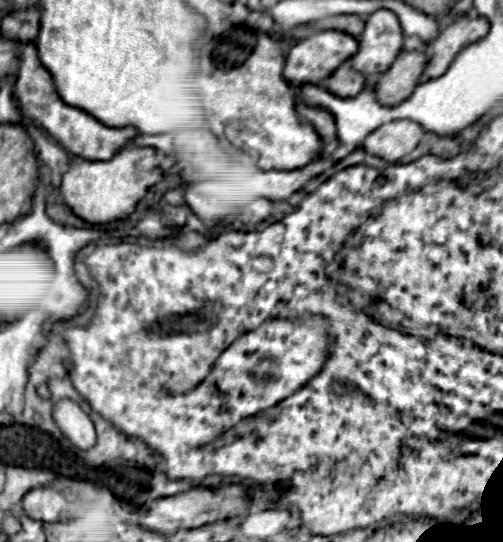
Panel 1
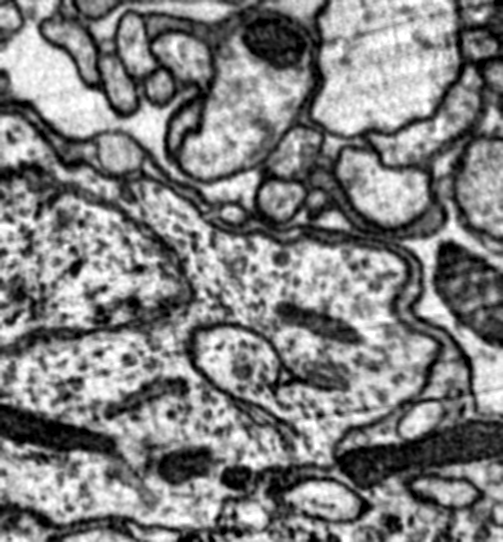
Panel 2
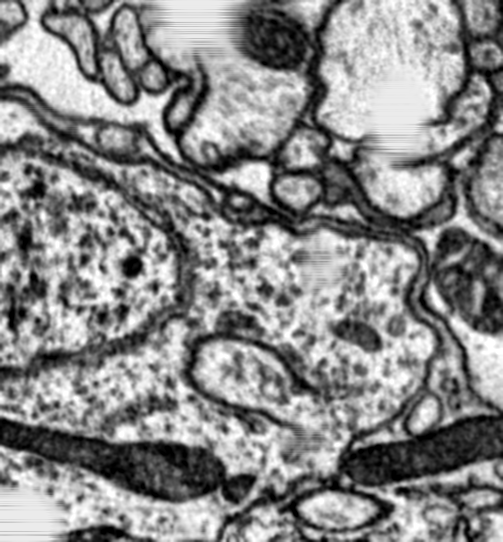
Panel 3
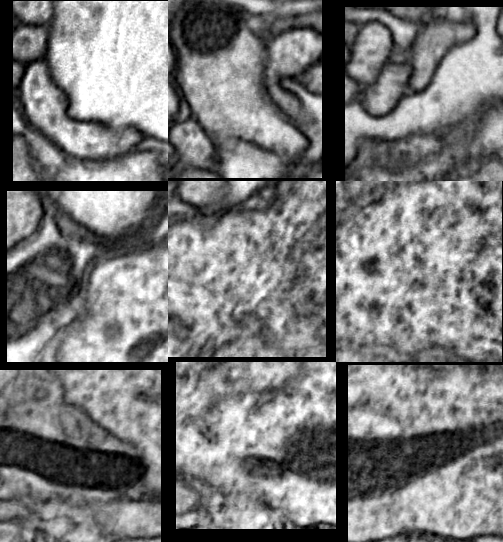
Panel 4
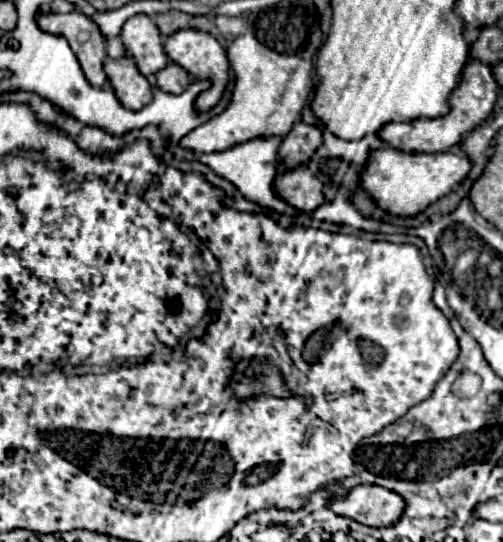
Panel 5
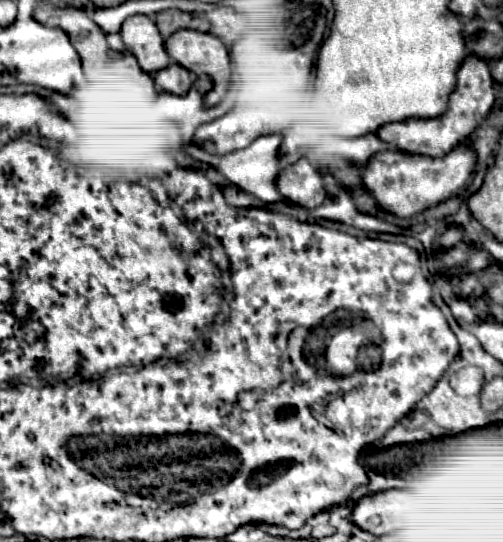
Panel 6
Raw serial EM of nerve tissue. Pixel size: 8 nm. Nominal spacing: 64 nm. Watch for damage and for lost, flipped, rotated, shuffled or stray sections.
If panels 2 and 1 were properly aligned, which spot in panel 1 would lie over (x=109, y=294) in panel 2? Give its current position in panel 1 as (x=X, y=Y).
(x=397, y=295)

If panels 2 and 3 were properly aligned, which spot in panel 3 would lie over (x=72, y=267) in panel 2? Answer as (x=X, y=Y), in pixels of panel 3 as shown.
(x=69, y=263)

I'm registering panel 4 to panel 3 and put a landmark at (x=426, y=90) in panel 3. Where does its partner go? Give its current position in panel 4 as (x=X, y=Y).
(x=89, y=83)

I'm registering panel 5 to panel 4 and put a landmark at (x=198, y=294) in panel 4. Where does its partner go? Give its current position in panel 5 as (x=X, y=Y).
(x=297, y=308)

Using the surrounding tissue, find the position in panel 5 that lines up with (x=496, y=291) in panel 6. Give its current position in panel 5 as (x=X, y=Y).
(x=501, y=288)

